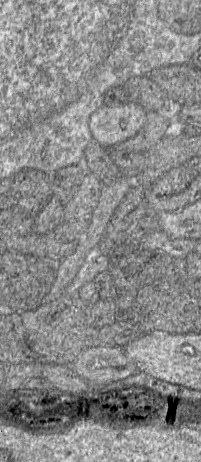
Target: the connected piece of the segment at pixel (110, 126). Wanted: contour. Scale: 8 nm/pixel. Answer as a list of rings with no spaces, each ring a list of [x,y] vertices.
[[[134,101],[120,105],[103,104],[89,119],[93,141],[113,148],[135,136],[146,121],[147,110]]]

